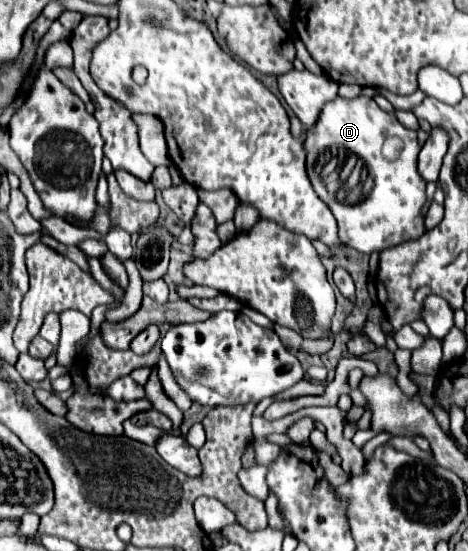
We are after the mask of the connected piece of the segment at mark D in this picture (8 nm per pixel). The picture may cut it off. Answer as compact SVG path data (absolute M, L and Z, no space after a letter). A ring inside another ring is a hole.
M336 96L324 104L318 122L306 130L304 148L312 188L334 214L338 236L346 246L370 254L422 236L426 182L416 170L420 144L416 132L404 128L394 114L382 112L378 104L366 96L350 100ZM390 136L402 140L402 150L396 160L388 160L382 154L382 146ZM350 158L356 158L356 162L346 176L342 172Z

